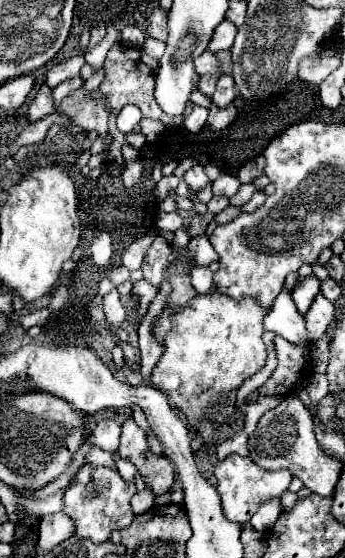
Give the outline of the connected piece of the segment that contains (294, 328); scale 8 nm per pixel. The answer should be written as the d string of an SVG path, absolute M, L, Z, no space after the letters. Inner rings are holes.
M287 287L279 293L275 303L271 305L265 317L265 329L275 331L277 335L285 337L295 345L303 345L303 347L309 345L305 333L305 319L299 311L295 311L295 301Z

